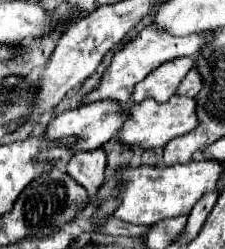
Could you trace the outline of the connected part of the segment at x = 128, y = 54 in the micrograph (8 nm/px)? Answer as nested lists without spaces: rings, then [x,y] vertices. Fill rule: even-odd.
[[[153,25],[145,27],[143,31],[139,31],[129,43],[125,43],[121,49],[117,49],[113,53],[111,65],[105,69],[99,85],[87,93],[81,103],[95,103],[95,101],[103,101],[103,99],[111,99],[115,103],[129,103],[131,101],[131,93],[133,87],[147,77],[147,73],[151,73],[153,69],[157,69],[161,63],[177,59],[177,57],[193,57],[199,53],[203,45],[203,35],[193,35],[193,37],[173,37],[169,33],[159,33]]]

